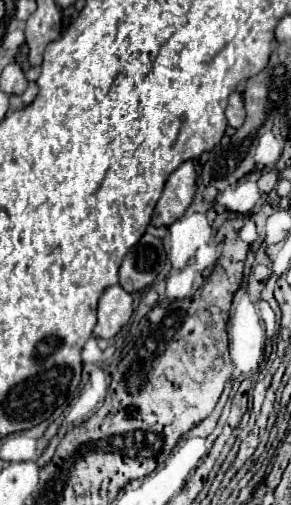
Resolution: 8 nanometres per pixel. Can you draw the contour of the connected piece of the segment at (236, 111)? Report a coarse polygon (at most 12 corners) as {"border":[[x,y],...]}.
{"border":[[240,93],[230,95],[226,121],[234,129],[244,123]]}

